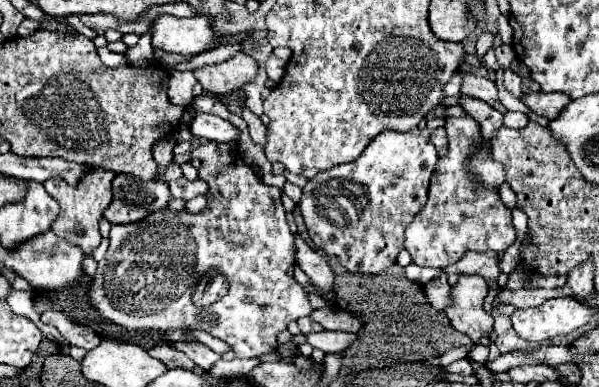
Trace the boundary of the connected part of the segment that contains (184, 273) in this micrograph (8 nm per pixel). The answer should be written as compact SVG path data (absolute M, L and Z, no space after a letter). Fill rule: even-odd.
M203 142L191 152L193 158L201 160L201 168L197 170L199 180L209 184L205 210L197 214L185 210L159 210L135 224L111 226L111 244L89 286L89 302L101 318L113 324L131 330L205 330L211 336L231 344L237 358L255 358L273 352L277 346L275 336L287 328L289 320L311 314L313 306L309 304L309 294L295 282L293 276L287 276L287 266L293 266L293 234L281 206L281 190L261 182L251 166L243 162L239 152L221 154L217 146L217 142ZM209 268L215 268L229 278L229 292L219 302L197 308L191 294L197 286L199 274Z

